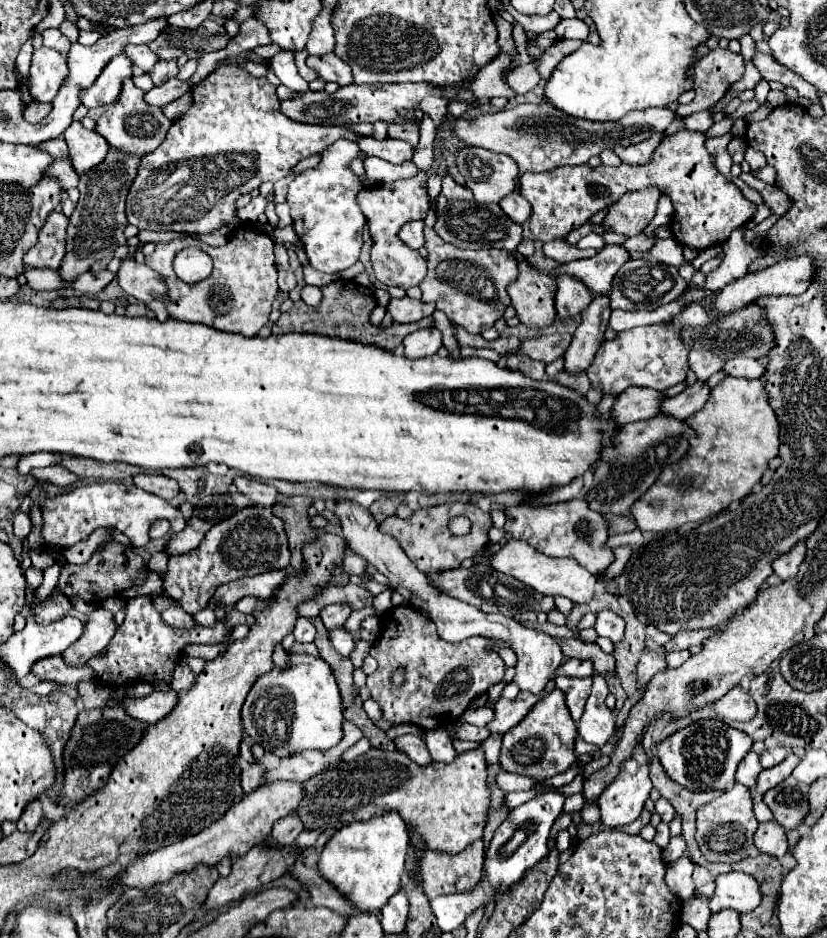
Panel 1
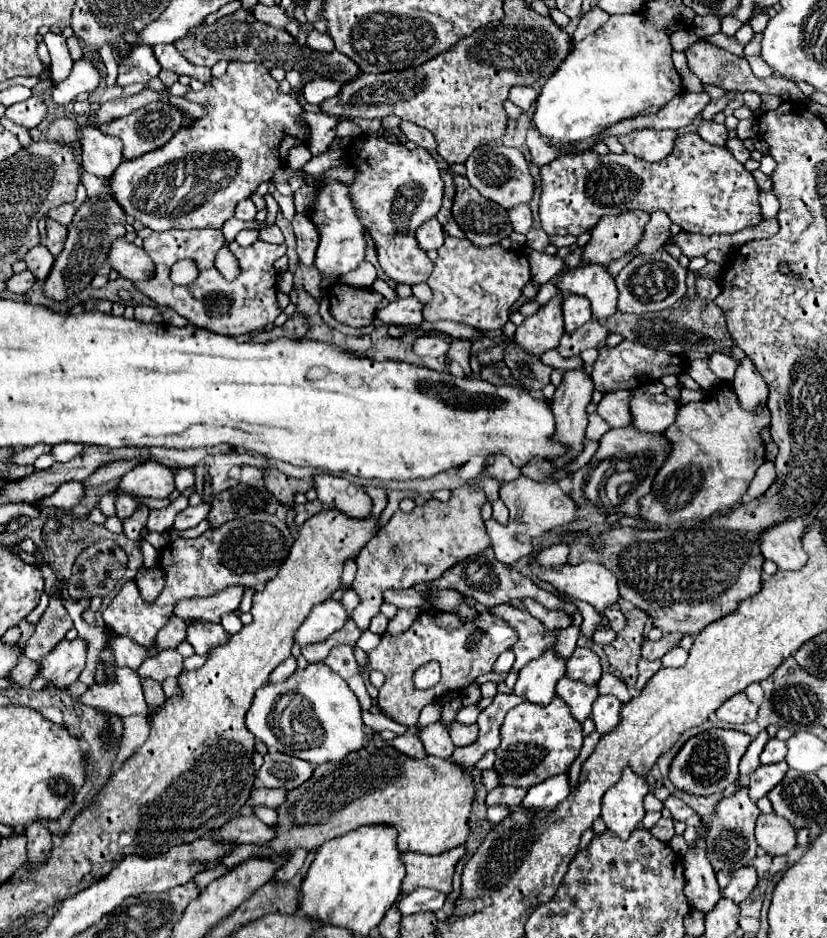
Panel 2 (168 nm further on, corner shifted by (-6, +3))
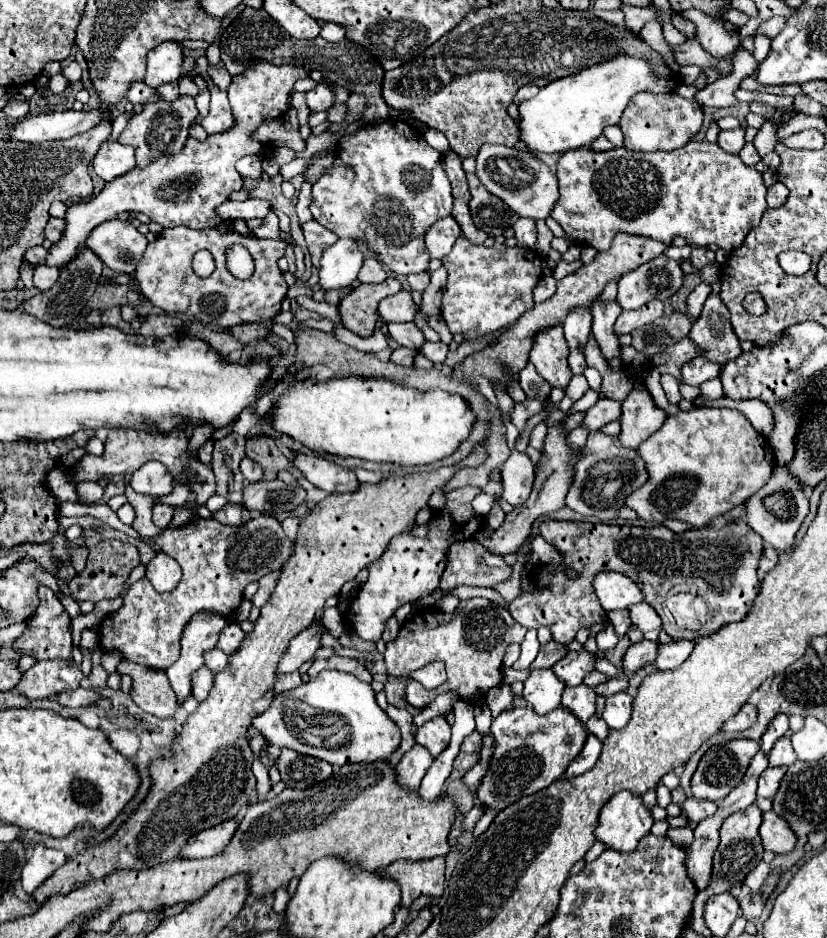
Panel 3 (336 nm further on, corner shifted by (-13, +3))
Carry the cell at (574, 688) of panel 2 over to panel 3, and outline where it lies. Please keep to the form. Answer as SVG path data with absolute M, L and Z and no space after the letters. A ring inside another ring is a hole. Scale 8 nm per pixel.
M584 684L566 688L562 694L562 706L570 710L580 722L586 722L596 712L596 692Z

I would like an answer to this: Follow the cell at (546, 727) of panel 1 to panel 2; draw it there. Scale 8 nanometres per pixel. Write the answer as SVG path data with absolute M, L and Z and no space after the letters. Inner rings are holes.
M553 696L547 706L523 702L511 708L511 712L505 716L505 722L501 726L501 744L495 750L495 770L501 776L501 784L531 788L551 776L567 772L579 754L581 744L581 724L573 720L569 706L559 696Z

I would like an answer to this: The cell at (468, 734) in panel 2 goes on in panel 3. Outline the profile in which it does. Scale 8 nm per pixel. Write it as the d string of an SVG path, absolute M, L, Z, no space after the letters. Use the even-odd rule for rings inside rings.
M474 730L472 734L468 734L468 736L462 740L460 750L462 750L462 752L472 754L472 752L480 752L480 746L482 746L482 734Z

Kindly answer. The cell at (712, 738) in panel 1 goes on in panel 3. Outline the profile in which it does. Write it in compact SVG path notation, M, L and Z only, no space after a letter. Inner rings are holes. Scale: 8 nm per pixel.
M730 740L726 744L712 746L702 756L702 760L700 760L700 764L698 764L698 768L696 768L694 776L692 776L694 796L700 798L700 800L714 800L714 802L728 796L728 792L742 782L750 760L758 750L760 750L760 744L754 742L754 740Z

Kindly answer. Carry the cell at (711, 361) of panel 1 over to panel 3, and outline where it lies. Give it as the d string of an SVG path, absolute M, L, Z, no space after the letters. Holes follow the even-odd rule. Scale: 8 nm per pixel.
M712 378L712 380L708 380L708 382L704 382L700 386L700 394L694 400L694 408L702 408L702 404L706 400L718 400L722 396L724 394L722 394L722 388L720 388L720 380L718 378Z

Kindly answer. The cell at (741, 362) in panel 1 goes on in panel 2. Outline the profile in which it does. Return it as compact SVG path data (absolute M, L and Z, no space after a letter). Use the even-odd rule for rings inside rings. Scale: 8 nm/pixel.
M717 352L717 354L711 354L709 368L715 372L715 376L721 382L731 382L733 376L735 376L735 370L739 368L739 360L735 356L731 356L731 354L725 356L725 354Z

